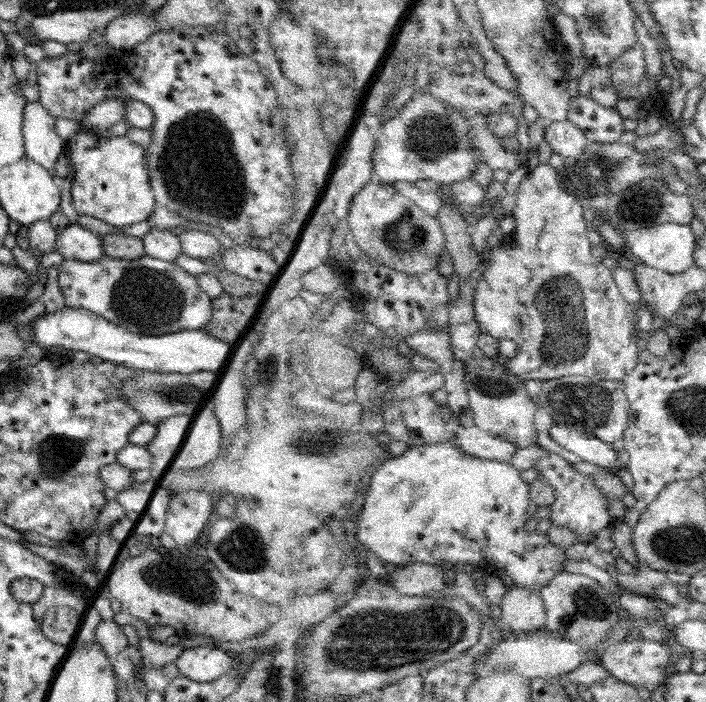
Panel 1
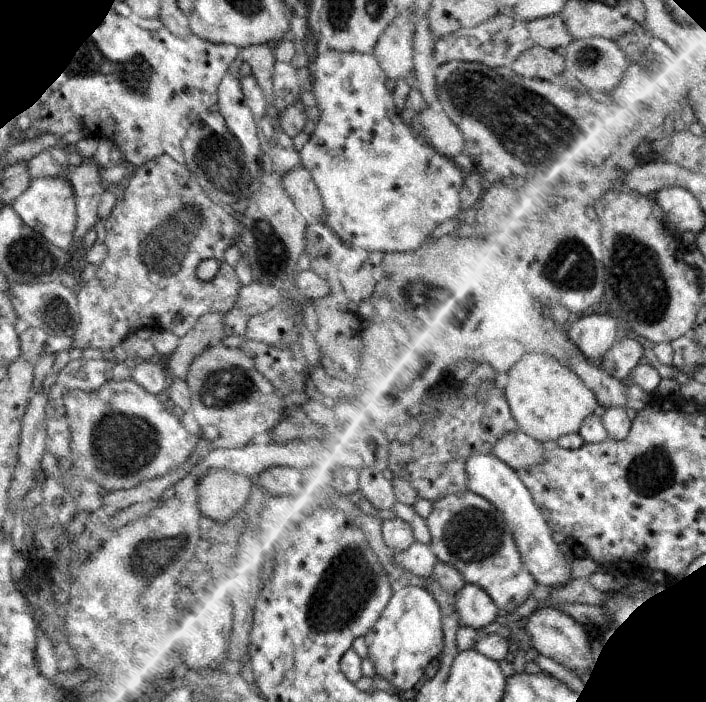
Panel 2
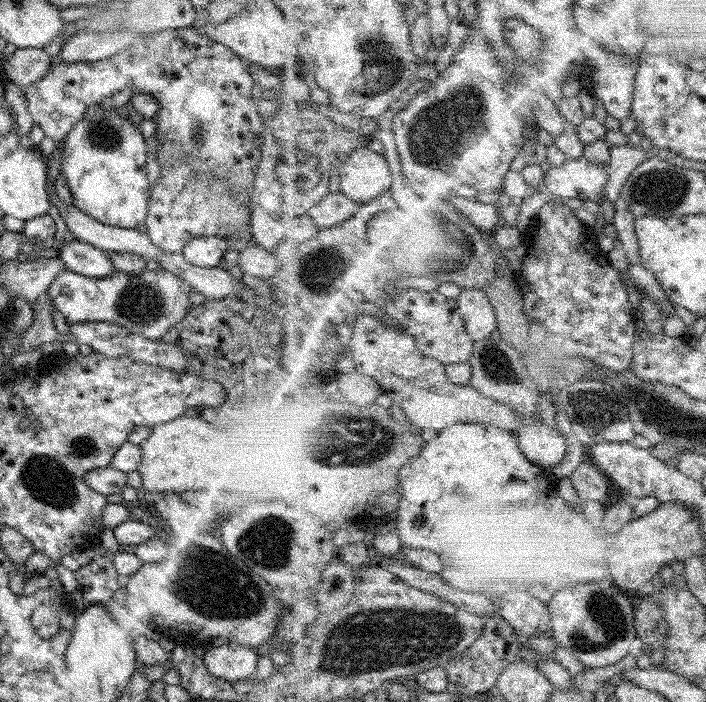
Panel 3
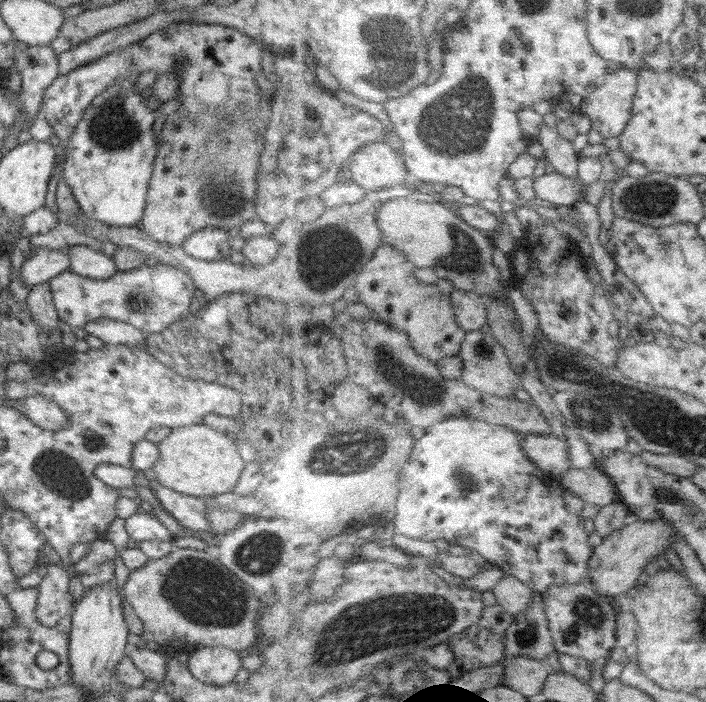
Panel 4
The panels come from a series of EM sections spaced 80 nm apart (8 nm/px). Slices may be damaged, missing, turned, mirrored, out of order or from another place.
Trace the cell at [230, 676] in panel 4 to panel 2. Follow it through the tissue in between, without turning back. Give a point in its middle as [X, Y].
[683, 209]

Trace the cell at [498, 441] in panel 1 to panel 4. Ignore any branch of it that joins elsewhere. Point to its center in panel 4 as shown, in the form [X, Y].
[550, 454]

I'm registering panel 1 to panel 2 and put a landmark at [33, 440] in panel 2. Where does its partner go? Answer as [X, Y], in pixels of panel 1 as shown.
[499, 73]

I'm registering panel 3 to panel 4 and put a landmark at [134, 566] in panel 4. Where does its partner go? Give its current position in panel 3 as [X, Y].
[131, 575]

